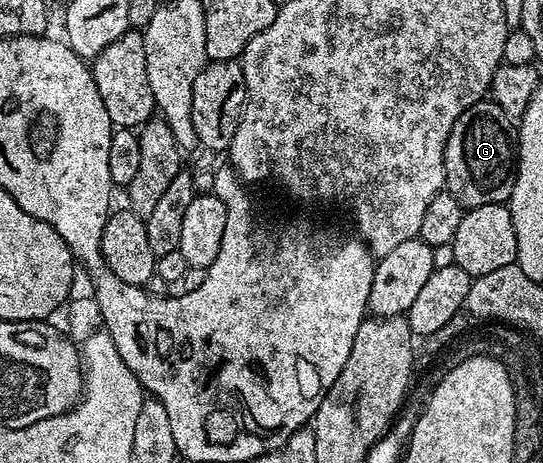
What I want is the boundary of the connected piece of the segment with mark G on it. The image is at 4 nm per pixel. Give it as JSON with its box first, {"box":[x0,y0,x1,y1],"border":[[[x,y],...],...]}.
{"box":[445,101,517,209],"border":[[[494,101],[470,105],[470,109],[454,121],[454,129],[446,143],[445,188],[465,209],[478,205],[507,204],[516,180],[517,158],[514,120]]]}

